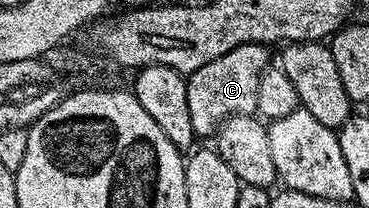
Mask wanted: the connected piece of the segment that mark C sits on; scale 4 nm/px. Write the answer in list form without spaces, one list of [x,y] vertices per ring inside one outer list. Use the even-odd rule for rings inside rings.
[[[240,45],[188,74],[187,107],[191,111],[191,127],[198,138],[212,138],[230,117],[257,113],[260,77],[271,65],[269,53],[264,45]]]

